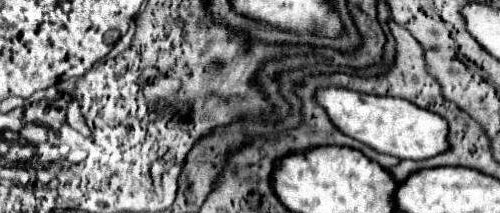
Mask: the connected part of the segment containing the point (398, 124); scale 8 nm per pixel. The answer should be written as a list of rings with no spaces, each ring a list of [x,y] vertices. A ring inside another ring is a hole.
[[[327,86],[315,90],[315,102],[327,112],[329,120],[335,124],[337,130],[341,130],[345,136],[353,140],[367,144],[369,148],[381,154],[391,154],[395,158],[423,160],[437,156],[445,150],[445,132],[447,132],[445,120],[401,98],[369,96],[353,92],[343,86]]]

